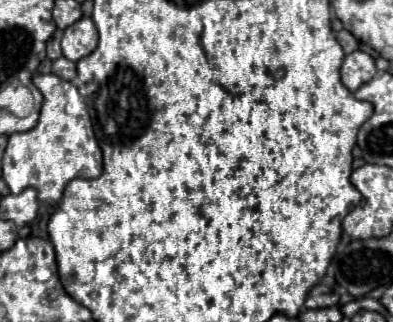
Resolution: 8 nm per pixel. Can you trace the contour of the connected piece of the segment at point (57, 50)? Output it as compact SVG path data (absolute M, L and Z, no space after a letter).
M57 30L57 32L49 38L49 42L47 42L47 58L57 60L57 58L61 56L61 46L59 46L61 36L63 36L63 32L61 32L61 30Z

